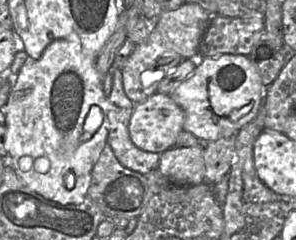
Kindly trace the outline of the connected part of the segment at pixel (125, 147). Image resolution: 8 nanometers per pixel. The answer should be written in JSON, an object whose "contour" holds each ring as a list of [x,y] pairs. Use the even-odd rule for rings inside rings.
{"contour":[[[122,69],[113,70],[112,87],[107,99],[109,102],[108,144],[122,166],[146,176],[158,168],[161,153],[141,150],[130,139],[128,126],[135,103],[124,92]]]}

